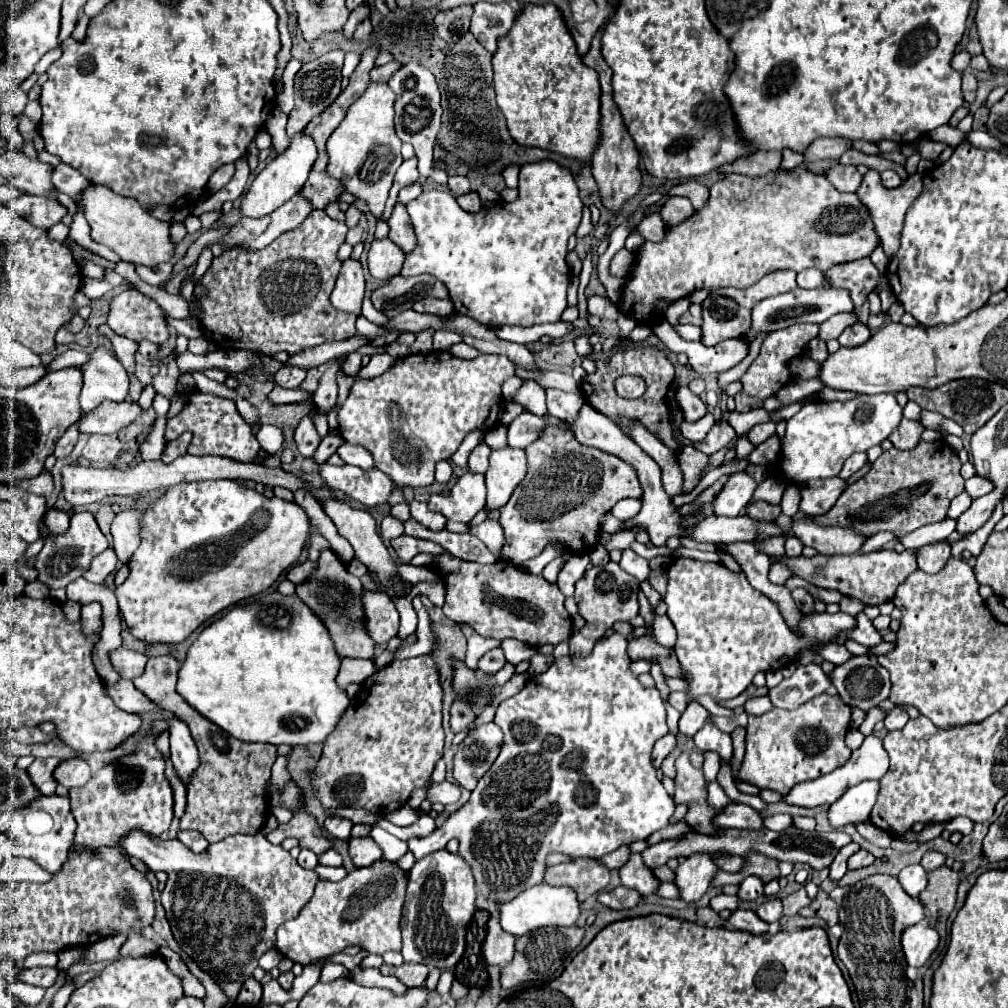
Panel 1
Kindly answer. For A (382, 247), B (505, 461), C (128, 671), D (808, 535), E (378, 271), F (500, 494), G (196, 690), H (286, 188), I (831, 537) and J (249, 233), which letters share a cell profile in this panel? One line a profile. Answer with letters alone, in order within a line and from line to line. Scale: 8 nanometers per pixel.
A E
B F
C
D I
G
H
J

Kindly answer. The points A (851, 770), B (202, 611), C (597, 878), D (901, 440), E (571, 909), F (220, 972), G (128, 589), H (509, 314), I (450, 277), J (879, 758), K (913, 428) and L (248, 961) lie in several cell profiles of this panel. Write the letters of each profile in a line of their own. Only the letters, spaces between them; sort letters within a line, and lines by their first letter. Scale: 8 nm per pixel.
A J
B G
C
D K
E
F L
H I

